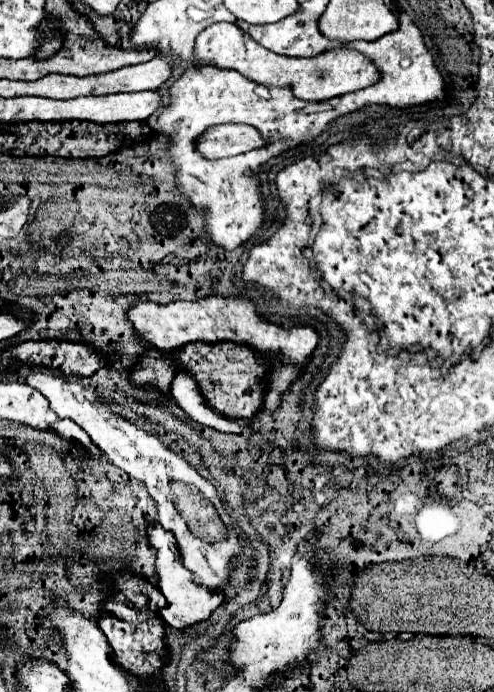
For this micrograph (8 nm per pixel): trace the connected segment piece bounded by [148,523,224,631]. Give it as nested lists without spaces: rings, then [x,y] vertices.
[[[158,523],[154,527],[148,527],[148,539],[150,539],[150,545],[156,549],[156,571],[158,571],[158,577],[160,577],[160,583],[158,587],[162,591],[162,595],[166,597],[168,601],[168,607],[164,611],[160,611],[160,617],[164,619],[164,623],[176,631],[186,631],[206,619],[210,619],[210,615],[222,605],[224,601],[224,595],[222,593],[212,593],[208,591],[208,587],[204,585],[196,585],[192,581],[192,571],[188,571],[182,563],[182,555],[176,547],[176,539],[172,533],[164,531]]]

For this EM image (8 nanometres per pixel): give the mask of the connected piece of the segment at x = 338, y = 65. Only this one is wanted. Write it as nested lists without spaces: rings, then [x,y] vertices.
[[[214,23],[204,29],[196,39],[196,57],[200,63],[214,63],[224,69],[240,71],[244,77],[266,87],[290,87],[298,99],[316,103],[366,89],[382,77],[380,69],[354,49],[328,49],[314,57],[284,57],[260,47],[232,23]]]

